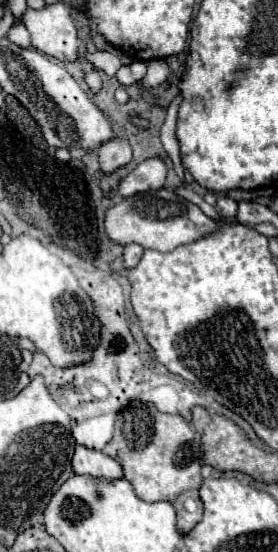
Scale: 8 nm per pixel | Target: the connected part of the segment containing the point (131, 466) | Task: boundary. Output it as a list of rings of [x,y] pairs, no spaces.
[[[130,402],[118,412],[112,440],[104,446],[104,454],[118,460],[124,468],[124,478],[134,486],[136,496],[144,502],[168,500],[178,514],[178,530],[188,534],[200,520],[204,506],[200,504],[200,442],[198,434],[180,414],[162,414],[154,404]]]

